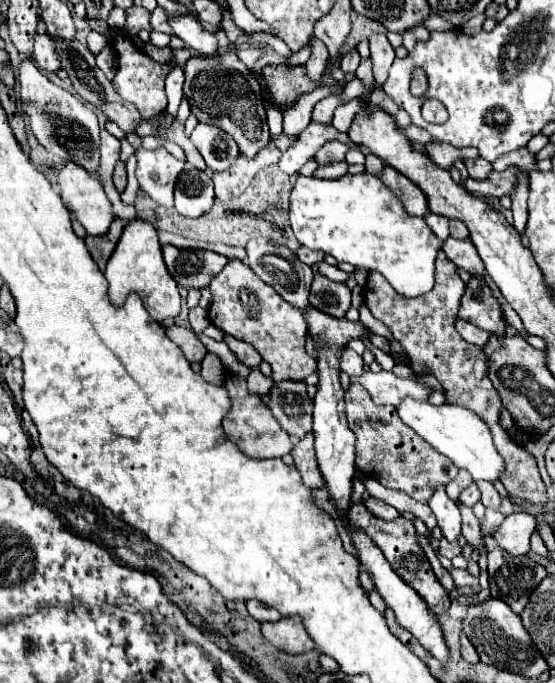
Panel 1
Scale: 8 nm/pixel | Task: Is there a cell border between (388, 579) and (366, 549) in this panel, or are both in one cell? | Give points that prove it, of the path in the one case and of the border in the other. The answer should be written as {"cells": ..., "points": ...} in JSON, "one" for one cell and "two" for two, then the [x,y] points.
{"cells":"one","points":[[378,562]]}

